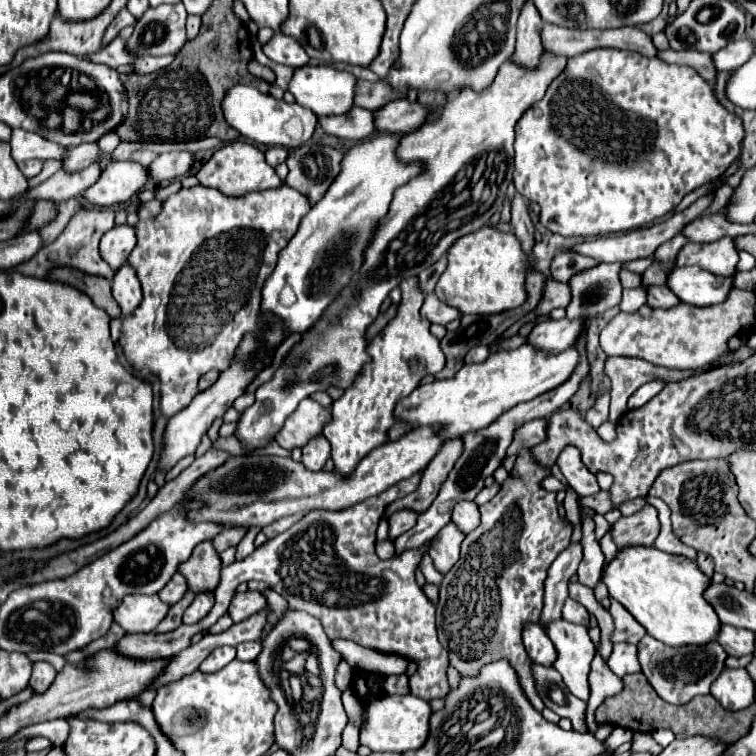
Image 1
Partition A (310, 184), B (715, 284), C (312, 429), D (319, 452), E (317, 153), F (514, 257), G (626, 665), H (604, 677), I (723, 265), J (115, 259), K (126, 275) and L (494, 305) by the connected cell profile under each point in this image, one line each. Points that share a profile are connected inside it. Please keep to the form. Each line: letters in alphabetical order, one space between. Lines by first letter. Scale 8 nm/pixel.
A E
B
C
D
F L
G
H
I
J
K

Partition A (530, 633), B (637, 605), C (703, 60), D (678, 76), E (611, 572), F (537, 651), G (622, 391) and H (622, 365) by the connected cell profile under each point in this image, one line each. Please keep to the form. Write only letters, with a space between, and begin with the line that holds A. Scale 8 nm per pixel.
A F
B E
C
D
G H

